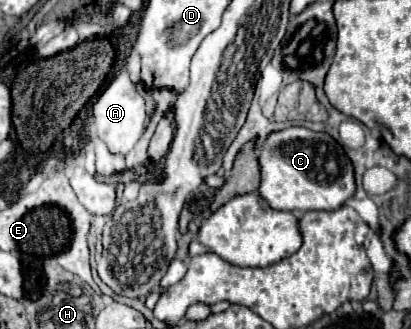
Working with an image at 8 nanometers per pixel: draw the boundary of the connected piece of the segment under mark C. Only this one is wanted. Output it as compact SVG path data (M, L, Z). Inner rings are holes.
M286 128L270 132L258 152L260 164L260 196L274 210L310 212L310 210L336 210L352 198L354 170L344 154L344 148L328 134L312 132L308 128Z

